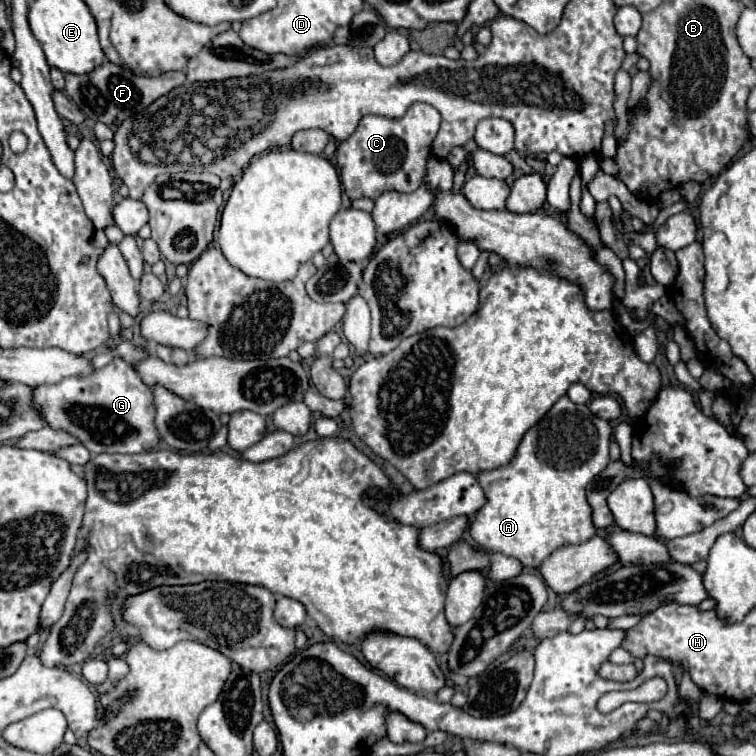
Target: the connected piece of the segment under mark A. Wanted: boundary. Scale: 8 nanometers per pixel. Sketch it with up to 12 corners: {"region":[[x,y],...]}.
{"region":[[563,395],[469,525],[537,569],[595,537],[585,485],[611,425]]}

